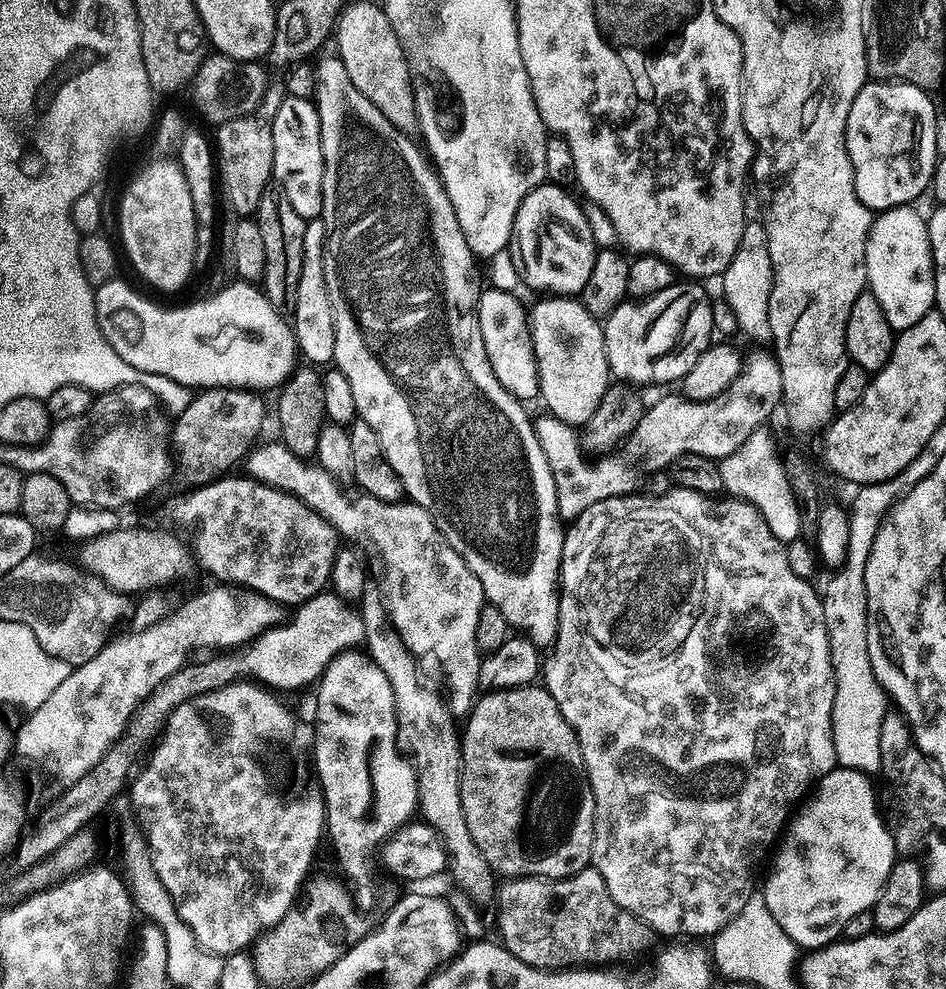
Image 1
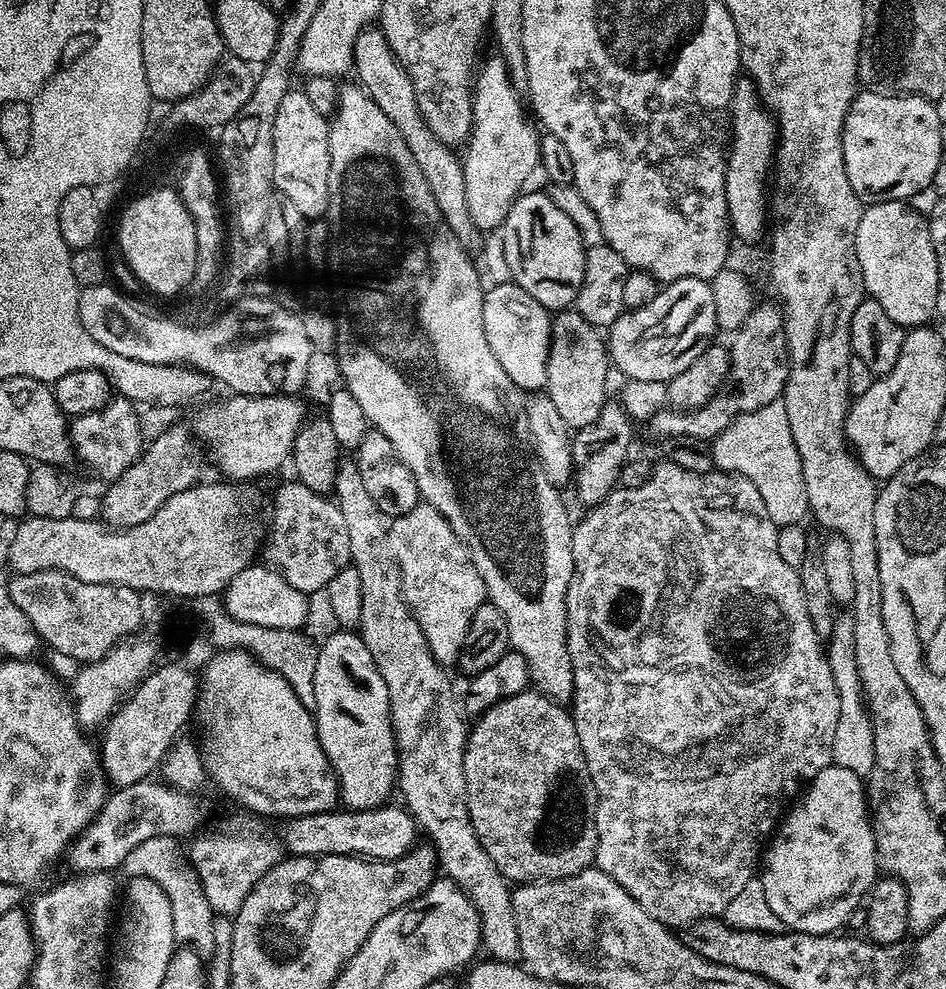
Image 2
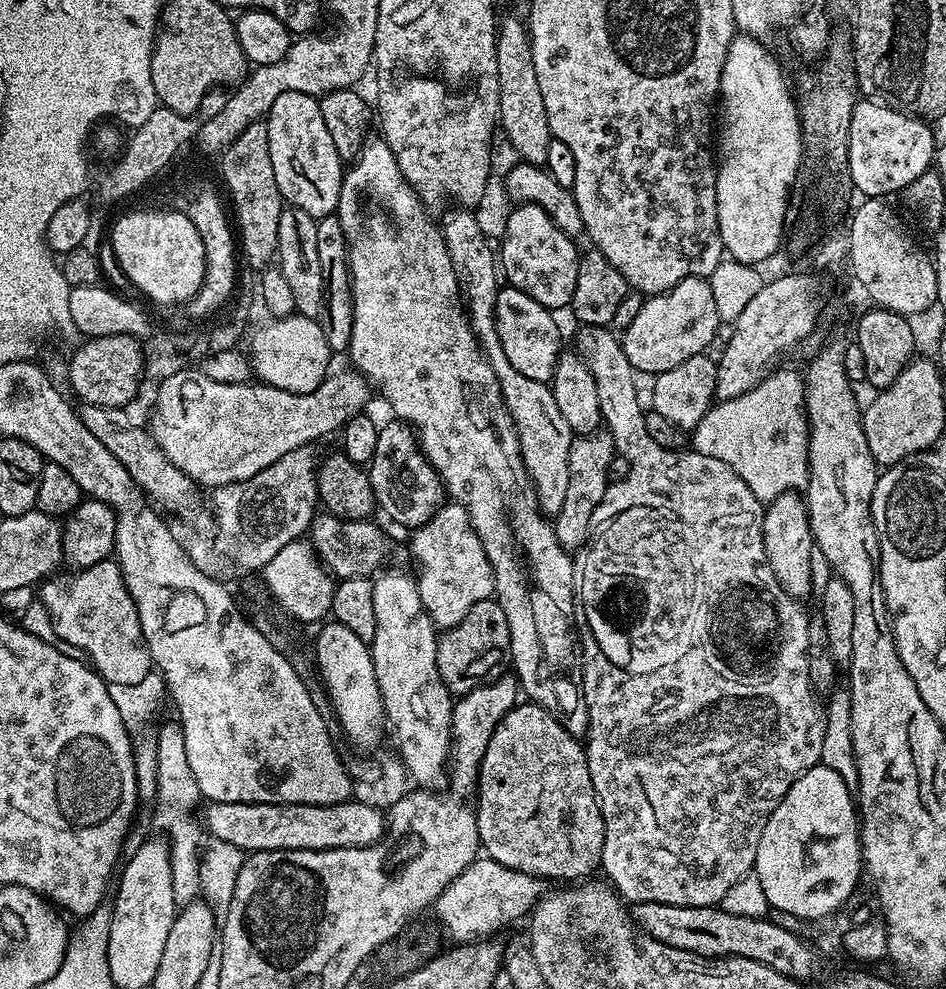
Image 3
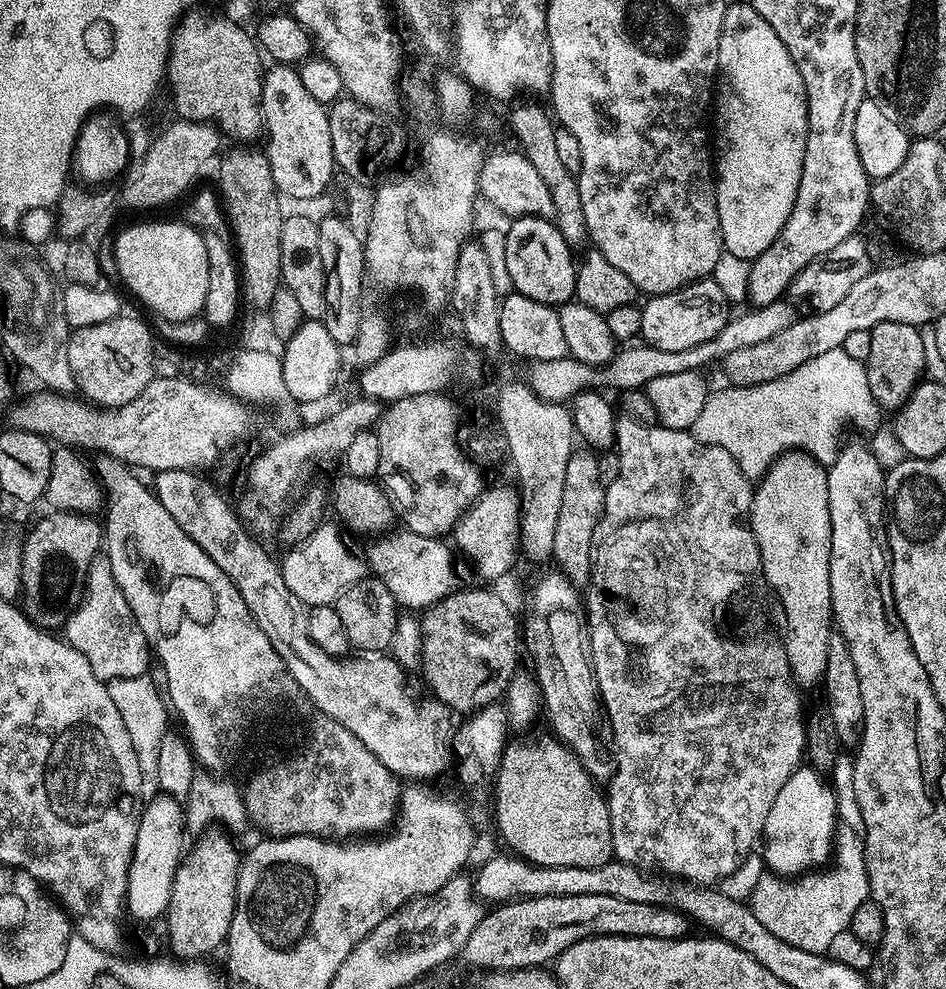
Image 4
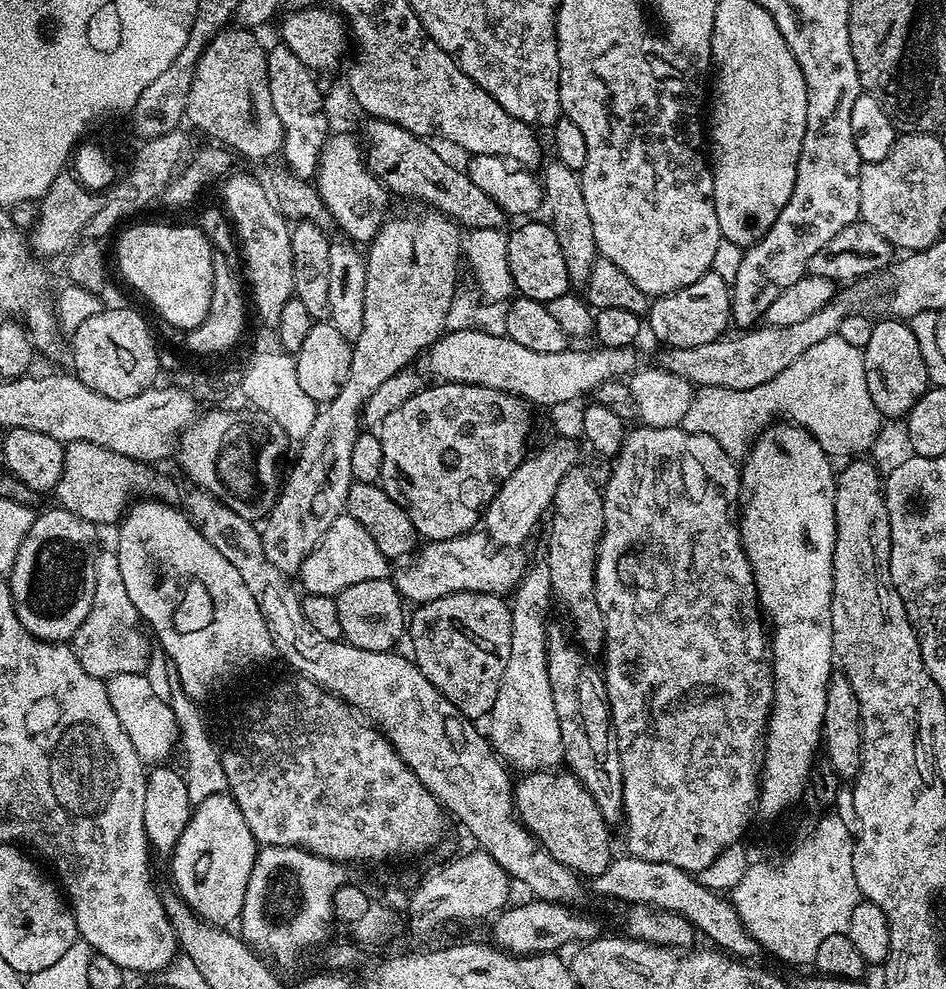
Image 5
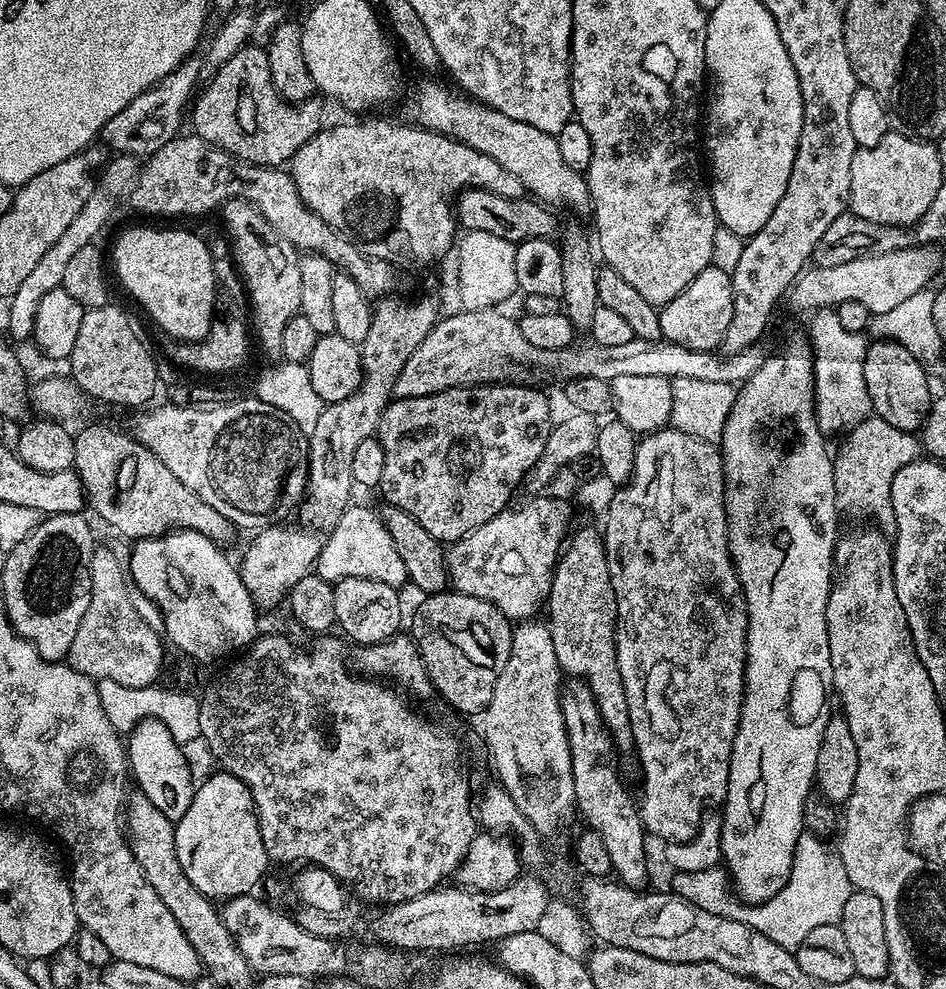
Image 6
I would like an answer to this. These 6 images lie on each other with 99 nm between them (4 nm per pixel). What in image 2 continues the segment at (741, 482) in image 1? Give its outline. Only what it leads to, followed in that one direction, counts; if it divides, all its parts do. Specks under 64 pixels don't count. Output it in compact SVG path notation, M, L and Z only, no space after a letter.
M782 402L767 404L753 412L742 414L722 430L710 444L712 463L721 472L744 476L762 494L766 502L766 514L777 526L799 525L803 516L809 515L806 498L806 482L802 478L802 462L798 458L798 446L794 446L794 434L790 434L790 418L786 418L786 406Z

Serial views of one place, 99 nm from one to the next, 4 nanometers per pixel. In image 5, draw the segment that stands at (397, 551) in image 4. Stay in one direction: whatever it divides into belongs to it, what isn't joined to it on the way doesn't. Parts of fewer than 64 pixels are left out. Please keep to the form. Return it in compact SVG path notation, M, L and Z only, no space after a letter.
M476 530L449 540L425 543L414 558L403 565L405 568L397 576L395 573L396 589L405 601L413 600L416 606L451 592L488 592L492 596L507 597L524 579L524 556L512 546L505 547L505 552L499 552L494 545L488 544L487 539L489 537L483 531Z

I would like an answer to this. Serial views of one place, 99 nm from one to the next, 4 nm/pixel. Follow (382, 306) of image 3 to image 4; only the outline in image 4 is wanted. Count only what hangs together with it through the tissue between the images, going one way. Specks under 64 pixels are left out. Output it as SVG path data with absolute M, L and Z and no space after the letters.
M551 570L536 580L532 593L528 596L528 613L522 616L522 644L532 655L532 664L536 667L534 679L540 688L542 708L548 712L548 720L552 723L551 731L556 739L572 749L582 762L582 766L597 782L612 779L614 771L614 752L606 739L606 717L596 690L596 673L593 661L588 661L588 644L584 641L584 608L580 605L577 585L571 584L563 572Z

